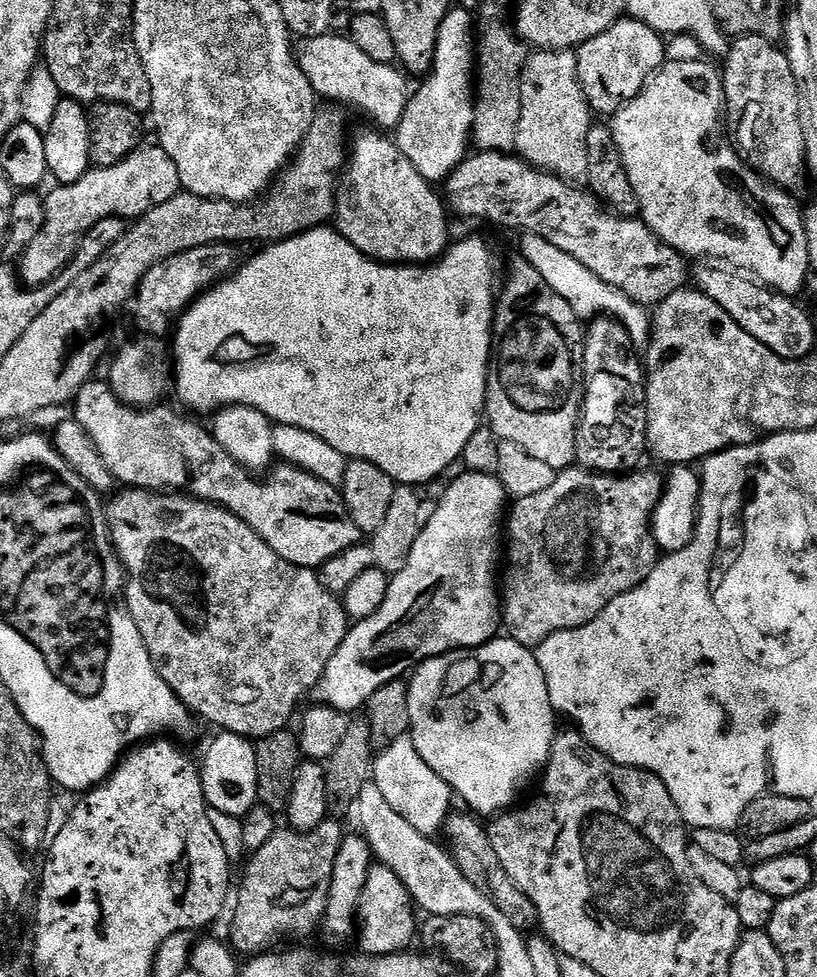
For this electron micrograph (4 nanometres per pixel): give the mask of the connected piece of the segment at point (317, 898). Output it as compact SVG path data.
M324 820L309 832L277 830L261 849L251 853L244 881L234 892L237 900L232 912L230 944L241 957L267 953L283 936L296 940L323 925L334 862L346 835L346 829L336 820Z

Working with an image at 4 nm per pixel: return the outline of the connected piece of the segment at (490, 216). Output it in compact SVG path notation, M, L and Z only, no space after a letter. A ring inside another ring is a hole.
M477 151L476 156L472 155L465 155L464 161L448 175L442 188L447 211L453 217L465 216L468 220L485 220L486 223L497 224L500 228L521 228L521 233L546 238L550 246L566 250L566 254L570 254L574 262L582 262L582 266L586 266L590 274L602 278L602 282L617 288L635 304L661 304L666 298L670 298L670 294L689 283L690 268L688 272L687 266L684 265L687 264L685 257L666 242L659 240L643 220L627 220L616 216L601 205L594 193L575 183L562 180L559 176L551 176L540 168L533 168L515 154Z

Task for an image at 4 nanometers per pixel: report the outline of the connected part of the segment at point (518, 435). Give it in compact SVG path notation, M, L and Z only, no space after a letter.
M488 380L488 389L484 399L487 427L491 428L497 440L514 442L514 446L522 446L526 454L546 462L546 466L563 470L576 464L576 426L580 422L582 406L572 406L562 414L540 414L536 416L532 410L518 412L510 406L502 388L496 386L496 380Z

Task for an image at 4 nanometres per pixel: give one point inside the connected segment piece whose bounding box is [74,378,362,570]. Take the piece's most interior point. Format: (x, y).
(304, 520)

